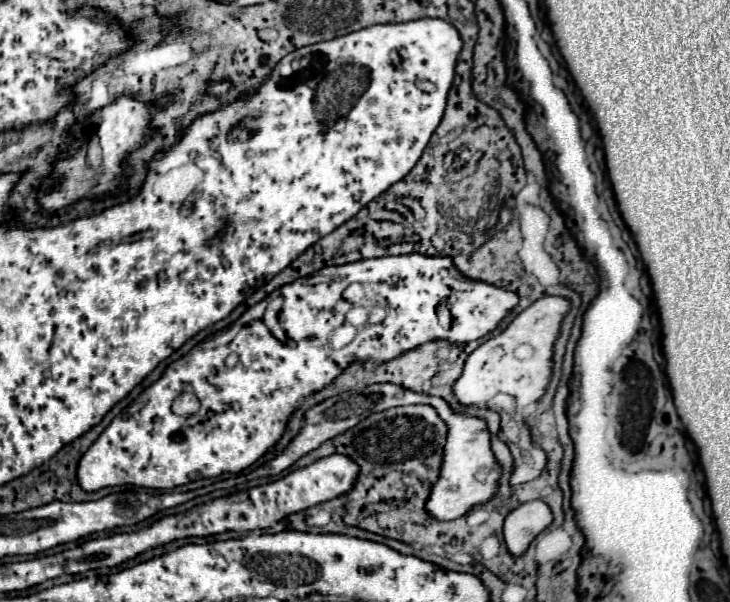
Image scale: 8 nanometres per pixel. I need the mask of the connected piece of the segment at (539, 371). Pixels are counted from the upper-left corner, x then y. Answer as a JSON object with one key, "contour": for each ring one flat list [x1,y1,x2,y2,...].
{"contour":[[544,296,536,304,520,312,510,326,478,346,466,360,466,368,460,380,456,380,454,394,466,406,486,406,490,398,504,390,504,394,516,396,516,408,524,408,540,400,552,380,552,350,560,336,562,320,570,312,572,304,564,296]]}

